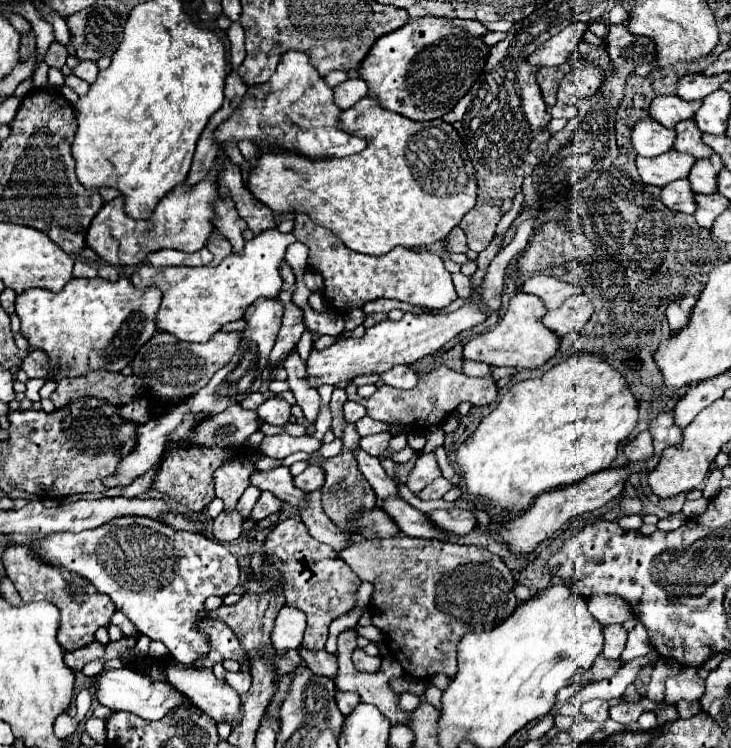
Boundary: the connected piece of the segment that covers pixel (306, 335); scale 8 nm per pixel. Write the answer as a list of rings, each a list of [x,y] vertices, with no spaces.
[[[309,330],[304,331],[296,348],[300,357],[306,362],[313,349],[313,339]]]

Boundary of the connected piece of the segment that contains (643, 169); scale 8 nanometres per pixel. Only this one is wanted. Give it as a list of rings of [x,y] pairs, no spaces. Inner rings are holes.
[[[675,149],[659,155],[659,157],[637,157],[637,169],[639,175],[645,183],[649,185],[657,185],[657,187],[665,187],[671,181],[677,179],[685,179],[691,171],[691,167],[695,165],[697,159],[693,159],[693,155],[689,153],[679,153]]]

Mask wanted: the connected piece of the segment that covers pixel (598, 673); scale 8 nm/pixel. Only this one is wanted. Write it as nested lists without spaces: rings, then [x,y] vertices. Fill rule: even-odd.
[[[599,655],[599,657],[595,659],[593,667],[591,667],[589,671],[585,671],[585,675],[581,675],[577,681],[573,681],[573,685],[575,685],[577,689],[581,689],[581,687],[585,687],[585,685],[589,685],[589,683],[597,683],[597,681],[601,681],[601,679],[609,679],[609,677],[615,675],[615,671],[617,671],[619,667],[623,667],[623,661],[621,661],[621,659],[605,659],[605,657]]]

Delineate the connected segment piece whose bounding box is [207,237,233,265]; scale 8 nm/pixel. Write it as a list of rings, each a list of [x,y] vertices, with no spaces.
[[[213,237],[213,239],[207,243],[207,247],[209,247],[209,251],[213,253],[213,265],[217,265],[223,257],[227,257],[227,255],[233,251],[231,245],[229,245],[229,241],[223,239],[223,237]]]

